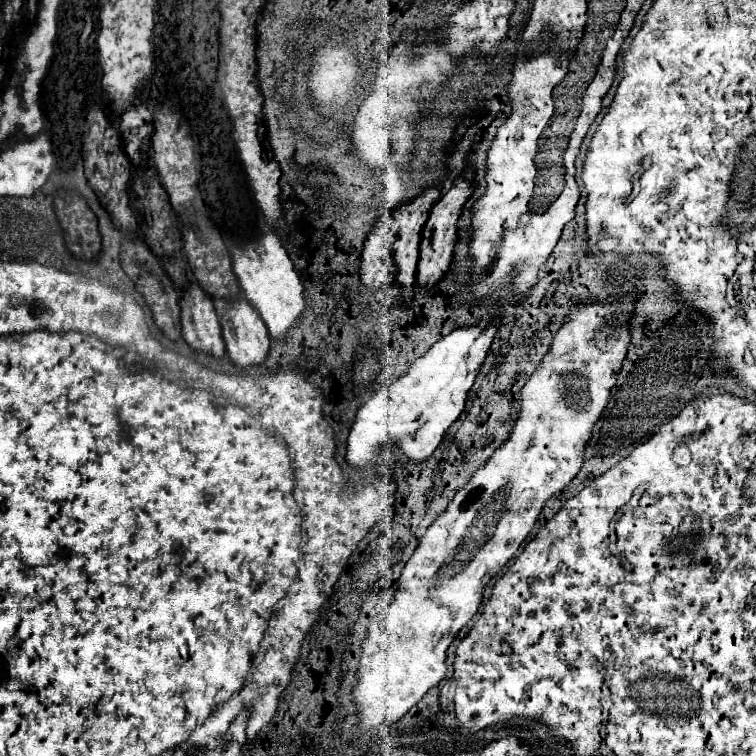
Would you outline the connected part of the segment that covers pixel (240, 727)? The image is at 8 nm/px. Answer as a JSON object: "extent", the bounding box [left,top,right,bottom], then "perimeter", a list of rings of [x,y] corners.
{"extent":[226,713,248,749],"perimeter":[[[242,713],[234,723],[232,723],[232,727],[228,729],[228,735],[226,737],[232,737],[232,739],[236,739],[236,741],[240,741],[242,745],[244,745],[244,749],[248,749],[248,745],[246,745],[246,735],[244,735],[244,729],[246,729],[246,713]]]}

